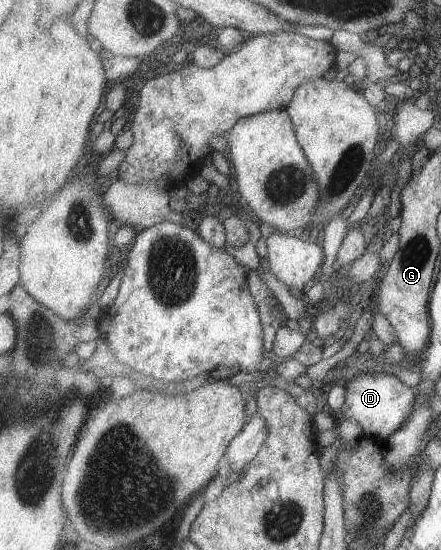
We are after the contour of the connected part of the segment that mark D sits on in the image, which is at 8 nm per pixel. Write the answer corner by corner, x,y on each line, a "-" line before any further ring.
360,373
346,383
346,386
348,393
340,411
341,416
344,419
356,419
364,428
366,436
375,437
381,442
396,433
398,429
402,429
416,411
416,390
392,374

